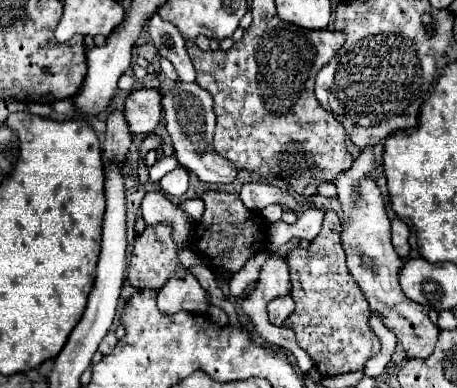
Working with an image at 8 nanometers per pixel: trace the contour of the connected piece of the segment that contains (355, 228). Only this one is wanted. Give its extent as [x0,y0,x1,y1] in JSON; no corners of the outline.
[337,146,439,358]

